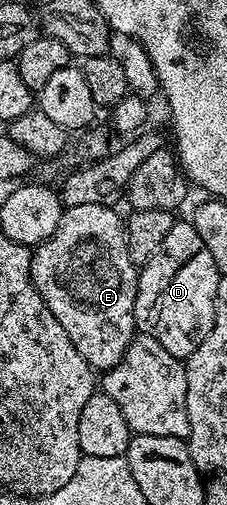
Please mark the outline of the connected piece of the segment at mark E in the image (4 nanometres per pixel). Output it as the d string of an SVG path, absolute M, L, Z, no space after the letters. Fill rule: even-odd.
M103 204L68 207L61 215L59 228L55 228L47 241L32 251L33 263L29 269L29 278L39 296L43 296L47 308L51 308L51 316L63 324L63 332L71 336L71 344L75 344L79 356L83 356L83 360L87 360L87 364L97 372L115 368L115 364L123 360L137 330L135 296L139 270L127 252L125 222L117 212L114 207Z

